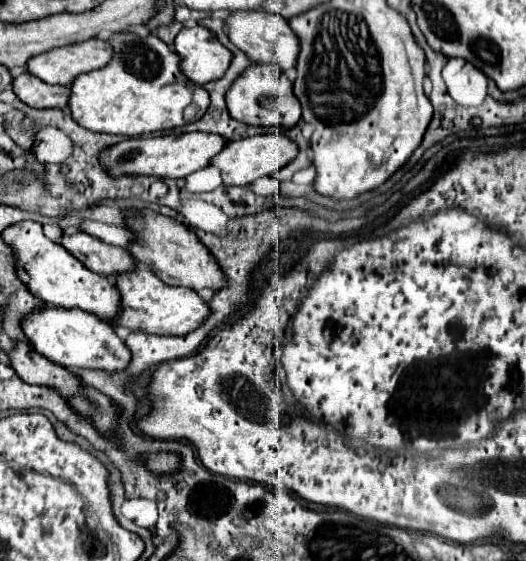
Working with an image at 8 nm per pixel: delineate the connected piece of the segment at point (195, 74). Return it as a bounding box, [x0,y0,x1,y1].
[175,25,231,85]

